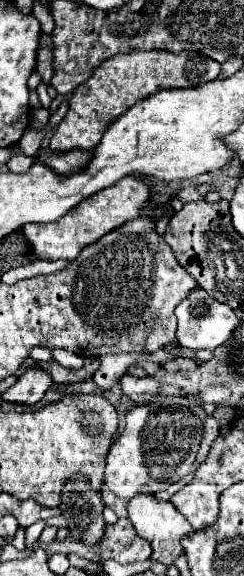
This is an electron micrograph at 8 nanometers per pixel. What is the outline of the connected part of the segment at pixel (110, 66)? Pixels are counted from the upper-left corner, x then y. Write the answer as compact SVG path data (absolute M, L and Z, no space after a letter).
M149 50L149 52L131 52L117 54L109 60L103 60L101 66L93 68L93 74L85 84L77 86L73 96L69 98L69 110L55 134L51 136L49 148L55 152L66 152L80 148L92 150L109 126L111 120L121 116L129 106L137 100L147 98L149 94L161 88L191 88L203 82L215 80L219 76L221 64L203 56L201 52L165 52L165 50Z

